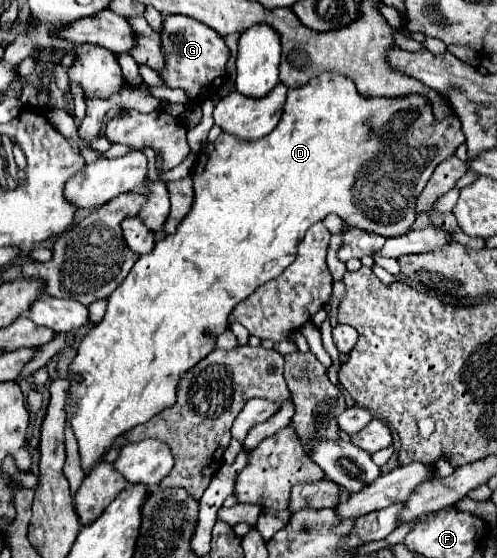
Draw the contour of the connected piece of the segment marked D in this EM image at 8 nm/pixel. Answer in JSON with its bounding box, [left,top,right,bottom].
[67,72,465,470]

